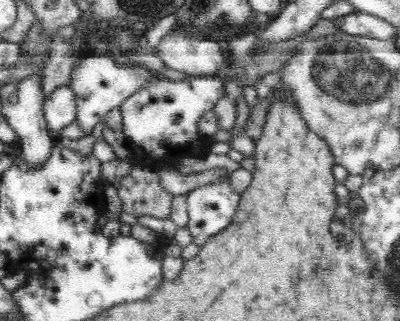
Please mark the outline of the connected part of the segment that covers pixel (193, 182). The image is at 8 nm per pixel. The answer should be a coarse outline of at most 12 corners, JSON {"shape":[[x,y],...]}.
{"shape":[[228,168],[182,174],[162,169],[162,188],[175,196],[224,180]]}

